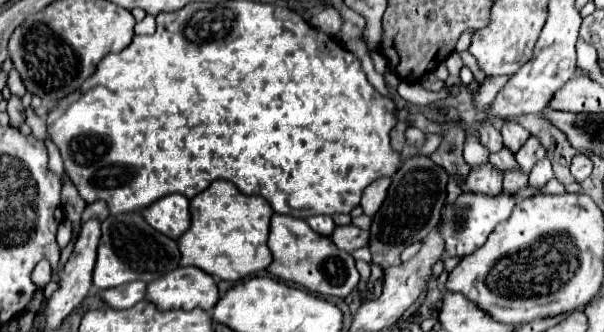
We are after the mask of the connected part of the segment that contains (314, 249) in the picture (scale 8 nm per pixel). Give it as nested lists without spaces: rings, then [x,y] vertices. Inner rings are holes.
[[[273,214],[269,248],[273,252],[273,262],[267,268],[267,272],[271,272],[275,278],[297,284],[307,292],[345,298],[359,284],[359,272],[351,254],[339,250],[329,236],[321,236],[315,230],[311,230],[311,226],[307,226],[305,220],[285,214]]]

